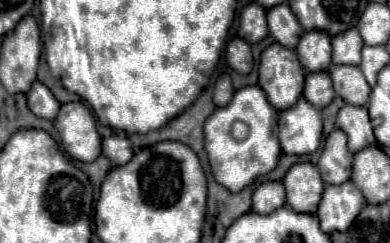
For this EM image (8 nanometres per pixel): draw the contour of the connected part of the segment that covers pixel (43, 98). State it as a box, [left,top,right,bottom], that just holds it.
[28,81,60,121]

